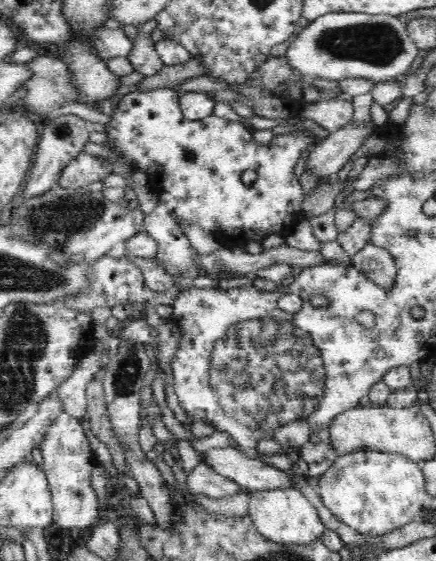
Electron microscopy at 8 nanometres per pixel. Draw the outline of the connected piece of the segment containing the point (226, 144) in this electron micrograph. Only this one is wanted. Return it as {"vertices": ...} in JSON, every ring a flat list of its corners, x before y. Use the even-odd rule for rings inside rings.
{"vertices":[[154,88,152,90,146,90,146,92,132,92,126,96,123,96,115,102,116,110,113,111,111,120,107,123,105,133,108,135,108,142,105,146,114,151,117,157,122,158,126,162,130,163,132,170,142,171,147,174,149,180,149,186,154,189,157,193,158,204,156,208,148,214,144,219,144,227,146,227,146,232,150,236,154,237,158,241,158,252,157,255,164,261,164,268,166,272,170,275,182,274,190,268,196,268,193,264,192,257,195,257,198,252,190,244,186,233,184,230,186,228,196,228,200,227,203,230,213,232,218,240,223,242,223,246,236,246,242,247,249,240,261,243,265,238,270,236,270,234,280,234,284,232,284,226,295,222,298,212,302,212,302,204,304,202,304,188,300,184,300,179,296,178,296,164,302,155,302,152,310,146,310,143,314,143,314,135,308,133,306,130,301,129,301,133,298,134,282,134,275,135,272,142,268,146,259,146,254,141,252,135,253,130,249,128,244,128,241,124,237,122,232,122,231,120,226,120,225,118,218,118,216,115,212,114,210,116,204,117,202,120,188,120,183,116,182,109,180,108,180,96,182,95,179,88],[246,170,254,170,257,172,257,181,253,185,246,186,242,183,240,177,241,174]]}

